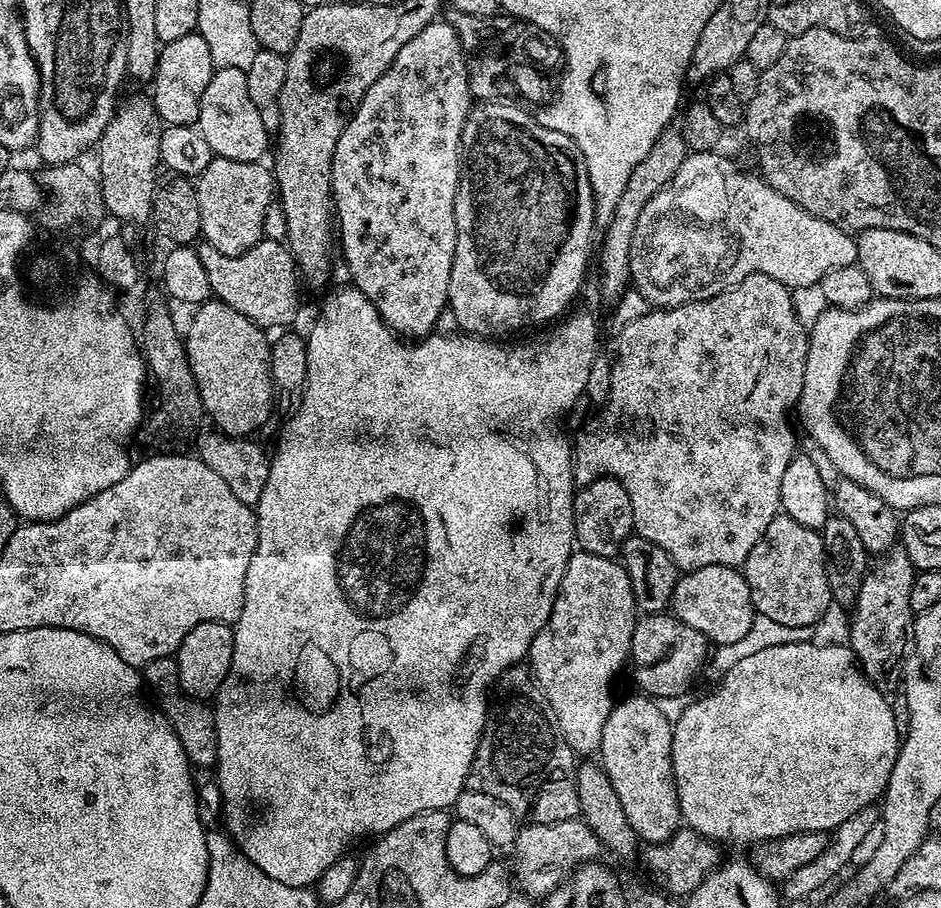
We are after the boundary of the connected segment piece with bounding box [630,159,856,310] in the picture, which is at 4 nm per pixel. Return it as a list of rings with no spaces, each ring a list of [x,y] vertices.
[[[731,159],[729,164],[720,164],[720,168],[724,168],[724,172],[728,172],[728,184],[732,184],[732,208],[728,208],[728,220],[724,220],[724,228],[720,228],[720,232],[696,232],[696,228],[664,228],[664,232],[656,232],[656,256],[648,256],[648,260],[652,260],[652,264],[648,264],[648,268],[640,268],[640,272],[636,272],[636,275],[631,277],[631,283],[634,285],[635,291],[642,293],[648,300],[649,305],[655,306],[657,309],[663,310],[665,308],[677,308],[678,306],[682,306],[684,303],[680,300],[682,296],[686,296],[688,298],[688,304],[690,303],[690,296],[692,296],[692,292],[694,290],[702,290],[704,288],[704,284],[710,284],[710,293],[709,292],[698,292],[698,300],[708,300],[712,296],[717,296],[719,292],[724,292],[727,288],[732,288],[738,282],[742,282],[742,278],[746,278],[750,274],[754,274],[755,272],[761,272],[762,274],[770,274],[770,278],[778,278],[778,282],[782,282],[785,286],[790,290],[797,290],[796,288],[808,288],[811,286],[819,285],[820,279],[826,274],[830,274],[830,270],[838,270],[842,266],[853,266],[856,264],[856,242],[855,239],[849,233],[845,232],[844,229],[839,228],[838,226],[834,226],[830,222],[826,222],[822,218],[818,218],[814,214],[810,214],[809,212],[802,211],[797,204],[794,202],[790,202],[790,198],[786,198],[782,194],[778,194],[778,190],[774,190],[770,185],[765,182],[759,175],[753,174],[751,176],[748,172],[743,172],[742,169],[739,168],[737,161],[735,159]]]

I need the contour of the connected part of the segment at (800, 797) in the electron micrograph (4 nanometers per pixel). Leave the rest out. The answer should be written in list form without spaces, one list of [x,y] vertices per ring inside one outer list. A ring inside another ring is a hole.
[[[816,643],[766,646],[766,650],[758,650],[747,658],[742,658],[742,662],[735,664],[729,672],[723,673],[719,677],[720,685],[709,696],[704,696],[693,704],[685,703],[681,707],[680,717],[672,726],[672,769],[680,803],[680,815],[687,827],[702,834],[706,839],[713,842],[729,840],[732,844],[755,846],[761,840],[773,840],[795,832],[806,830],[828,832],[846,822],[850,814],[858,814],[858,810],[879,801],[887,790],[896,755],[900,752],[902,743],[902,732],[891,714],[889,697],[864,677],[851,647],[843,643],[842,645]]]

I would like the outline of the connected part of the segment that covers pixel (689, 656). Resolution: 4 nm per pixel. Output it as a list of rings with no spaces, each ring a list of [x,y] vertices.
[[[644,614],[637,619],[634,626],[634,634],[630,642],[627,663],[632,664],[632,680],[637,684],[639,691],[649,698],[661,700],[671,696],[683,697],[683,692],[696,680],[700,667],[705,667],[710,656],[710,641],[698,630],[686,626],[681,620],[671,614]]]

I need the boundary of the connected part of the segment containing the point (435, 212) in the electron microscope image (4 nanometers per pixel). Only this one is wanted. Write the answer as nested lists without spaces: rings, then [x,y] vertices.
[[[444,18],[433,20],[426,30],[422,30],[402,50],[398,50],[398,58],[384,71],[366,90],[358,110],[350,118],[346,130],[342,130],[342,138],[338,138],[338,146],[334,150],[334,162],[332,163],[332,202],[334,205],[334,220],[338,225],[338,252],[344,255],[344,264],[352,275],[351,283],[378,310],[384,323],[400,338],[423,338],[433,331],[432,328],[440,320],[440,315],[445,315],[448,308],[448,287],[450,286],[450,270],[454,262],[454,246],[456,245],[456,223],[454,222],[454,198],[460,181],[460,165],[462,153],[460,151],[460,139],[462,130],[469,112],[474,107],[474,99],[468,81],[468,61],[466,47],[459,40],[459,34],[454,26],[448,24]]]

